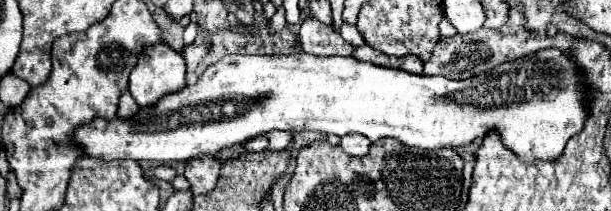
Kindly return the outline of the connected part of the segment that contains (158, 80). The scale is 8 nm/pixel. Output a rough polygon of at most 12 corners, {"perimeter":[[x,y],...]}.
{"perimeter":[[147,46],[129,74],[143,108],[185,84],[185,60]]}

